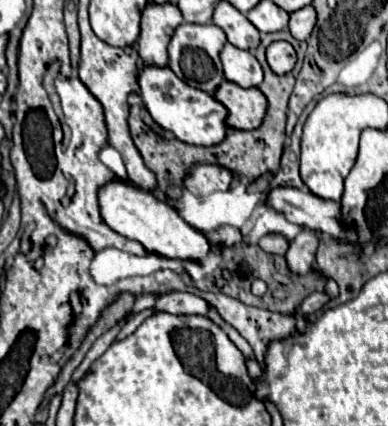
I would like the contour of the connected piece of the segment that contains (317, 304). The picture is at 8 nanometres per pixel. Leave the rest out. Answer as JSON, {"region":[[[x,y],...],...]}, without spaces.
{"region":[[[312,293],[312,295],[308,295],[304,301],[302,301],[302,313],[304,315],[312,315],[312,313],[316,313],[316,311],[320,311],[326,303],[328,303],[330,299],[328,299],[328,295],[326,293]]]}

